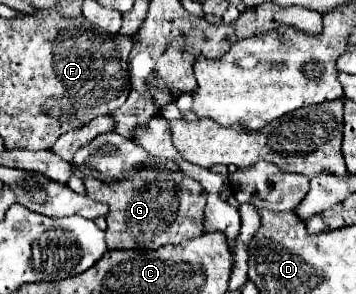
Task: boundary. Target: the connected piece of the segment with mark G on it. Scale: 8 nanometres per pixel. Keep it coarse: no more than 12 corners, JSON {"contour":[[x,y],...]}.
{"contour":[[183,171],[83,179],[109,205],[109,249],[203,233],[205,189]]}

